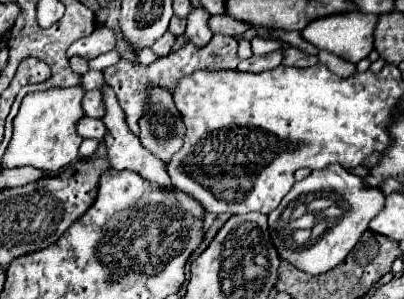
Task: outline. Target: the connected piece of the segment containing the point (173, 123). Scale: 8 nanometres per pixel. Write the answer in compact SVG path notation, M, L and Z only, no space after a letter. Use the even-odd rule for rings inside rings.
M157 86L149 88L149 102L139 122L139 130L141 144L163 162L181 148L185 126L169 90Z

